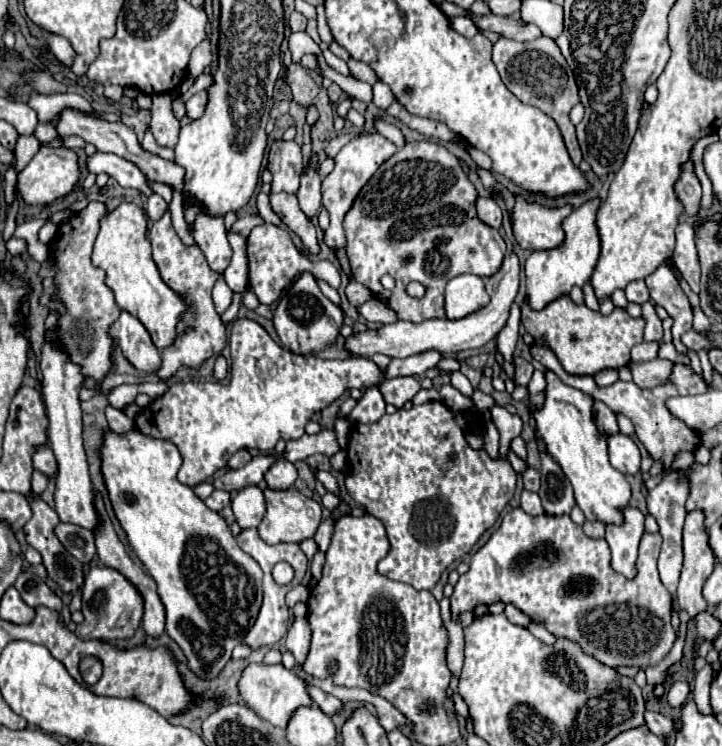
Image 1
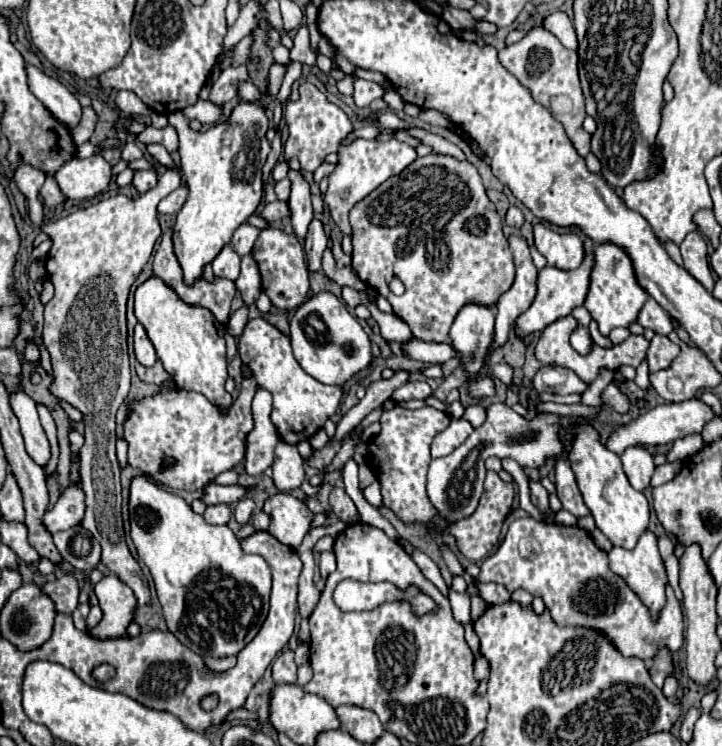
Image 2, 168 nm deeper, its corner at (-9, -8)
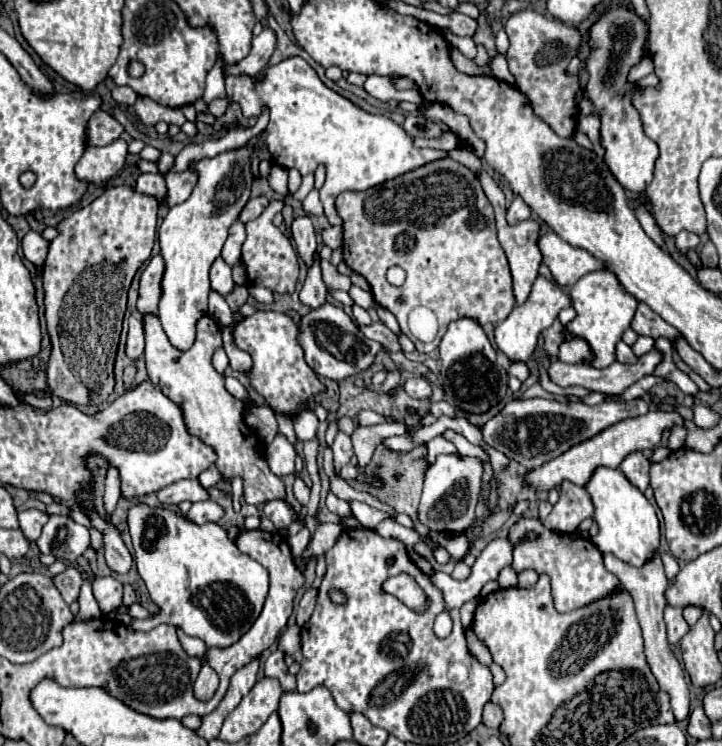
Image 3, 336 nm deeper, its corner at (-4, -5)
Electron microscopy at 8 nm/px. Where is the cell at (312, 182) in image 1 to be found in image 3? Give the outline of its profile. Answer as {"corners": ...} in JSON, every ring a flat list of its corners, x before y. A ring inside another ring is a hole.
{"corners":[[319,257,315,259,315,265,309,269,307,279,299,291,299,301,307,305,309,309,317,309,327,303,327,287,321,279,321,269,319,269]]}

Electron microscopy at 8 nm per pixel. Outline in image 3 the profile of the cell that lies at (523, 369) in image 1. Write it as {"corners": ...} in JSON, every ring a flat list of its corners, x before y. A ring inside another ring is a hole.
{"corners":[[651,349,649,353,641,355,635,365,623,365,623,363,615,361,613,365,609,365,605,369,595,369,595,367,583,365,583,363,567,365,567,363,557,361,549,367,549,375,561,387,581,385,589,391,619,395,629,385,639,381,643,375,651,375,655,371,655,367,659,365,659,361,661,361,661,351]]}

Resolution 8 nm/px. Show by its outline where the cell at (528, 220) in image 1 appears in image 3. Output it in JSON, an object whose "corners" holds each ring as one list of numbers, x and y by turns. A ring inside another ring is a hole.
{"corners":[[547,231,539,239,539,249,543,253,543,263,551,269,555,281,563,291,569,291,583,275,603,269,601,261,583,249,571,247,553,231]]}

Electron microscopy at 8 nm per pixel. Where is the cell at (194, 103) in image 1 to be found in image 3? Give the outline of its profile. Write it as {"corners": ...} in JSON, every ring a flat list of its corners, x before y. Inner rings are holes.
{"corners":[[263,27,263,31,253,37,251,53,243,61,239,61,237,65,227,67,227,73,233,73,233,75,241,75,241,73,255,75,255,73,259,73,269,63,275,47,277,47,275,31,271,27]]}

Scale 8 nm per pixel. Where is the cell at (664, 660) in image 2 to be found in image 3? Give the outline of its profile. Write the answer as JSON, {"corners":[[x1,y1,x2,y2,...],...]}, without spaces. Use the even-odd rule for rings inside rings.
{"corners":[[613,553,605,555,605,567,621,581,621,585,631,593,633,601,635,601,635,611,637,611,637,619,639,625,643,629,643,639,645,639,645,655,647,655,647,663,655,675,655,679,659,681,659,687,663,691,669,693,671,699,671,709,675,715,675,721,685,721,689,717,689,687,685,683,683,677,683,669,679,665,679,661,675,659,675,655,669,649,667,643,667,635,665,635,665,623,663,623,663,609,665,609,665,589,669,585,665,573,663,573,663,563,661,557,653,557,649,563,645,563,643,567,633,567,617,557,613,557]]}

